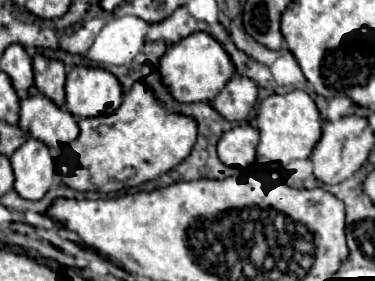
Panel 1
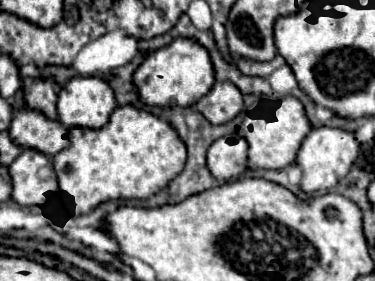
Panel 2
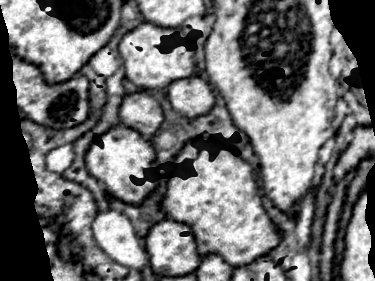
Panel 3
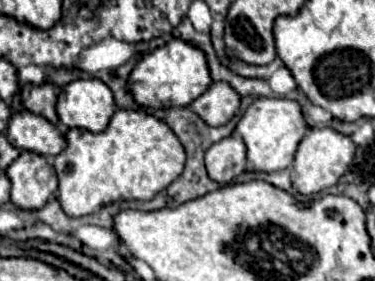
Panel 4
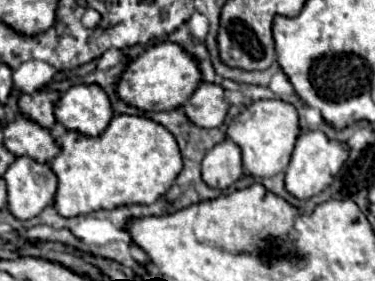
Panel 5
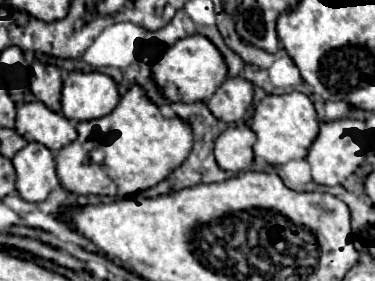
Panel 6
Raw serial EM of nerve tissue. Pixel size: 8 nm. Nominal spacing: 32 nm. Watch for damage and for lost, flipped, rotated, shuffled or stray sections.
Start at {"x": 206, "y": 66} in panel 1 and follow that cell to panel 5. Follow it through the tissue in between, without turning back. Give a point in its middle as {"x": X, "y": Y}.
{"x": 162, "y": 79}

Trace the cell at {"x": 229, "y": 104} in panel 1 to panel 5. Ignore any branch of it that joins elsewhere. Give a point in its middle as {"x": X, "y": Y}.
{"x": 206, "y": 109}

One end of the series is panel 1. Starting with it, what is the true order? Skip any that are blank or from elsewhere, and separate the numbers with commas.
1, 6, 3, 2, 4, 5

